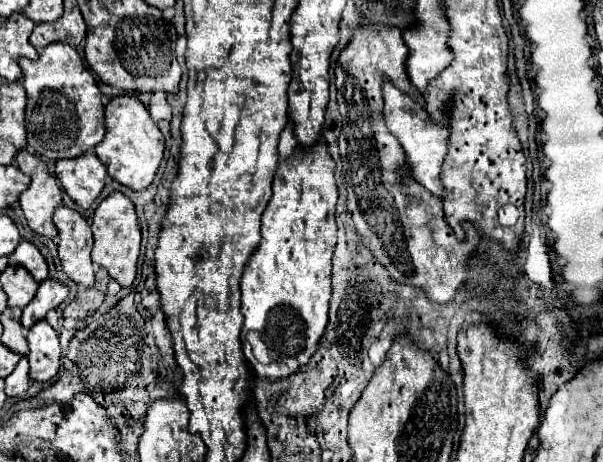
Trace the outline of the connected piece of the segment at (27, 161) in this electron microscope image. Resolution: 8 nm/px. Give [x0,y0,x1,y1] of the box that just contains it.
[16,150,62,240]

